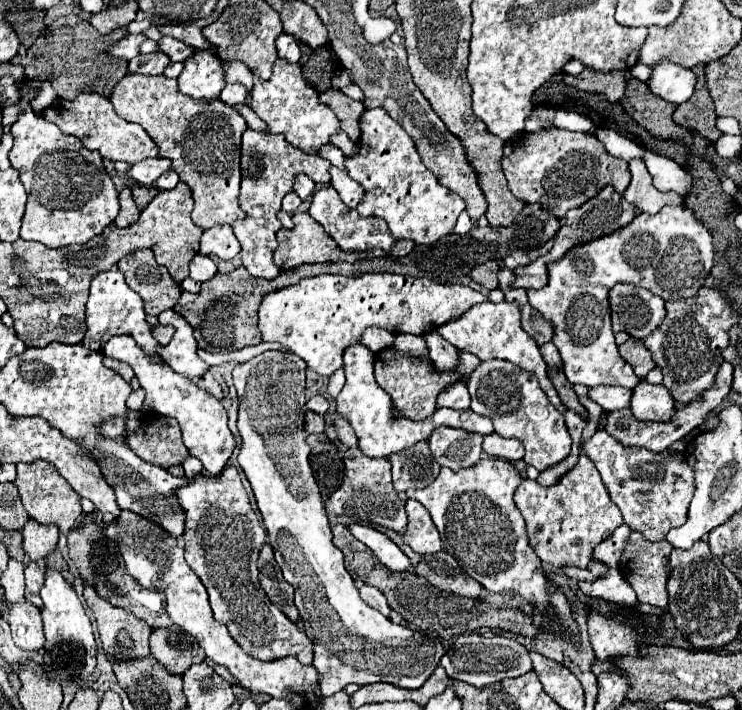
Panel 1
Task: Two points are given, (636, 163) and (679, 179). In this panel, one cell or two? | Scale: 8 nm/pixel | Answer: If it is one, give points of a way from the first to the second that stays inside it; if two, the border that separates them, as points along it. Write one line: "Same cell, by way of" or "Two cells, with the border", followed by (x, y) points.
Two cells, with the border (642, 158), (648, 172), (652, 175), (654, 186), (660, 192), (676, 192), (682, 201)

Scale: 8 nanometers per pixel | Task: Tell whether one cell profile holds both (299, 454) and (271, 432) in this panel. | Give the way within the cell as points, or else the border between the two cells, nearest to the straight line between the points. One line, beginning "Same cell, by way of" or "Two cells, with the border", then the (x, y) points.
Same cell, by way of (286, 436)

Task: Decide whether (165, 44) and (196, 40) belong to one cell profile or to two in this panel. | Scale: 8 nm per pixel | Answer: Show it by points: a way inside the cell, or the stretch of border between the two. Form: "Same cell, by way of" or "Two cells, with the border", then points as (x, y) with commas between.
Two cells, with the border (163, 35), (172, 36), (173, 38), (176, 38), (177, 40), (184, 42), (185, 44), (187, 44), (187, 46), (190, 46), (192, 49), (194, 49)

